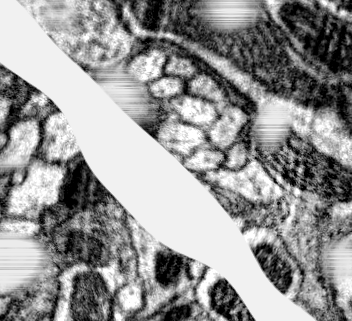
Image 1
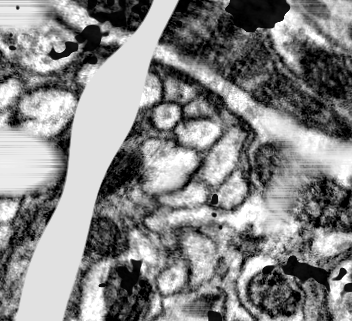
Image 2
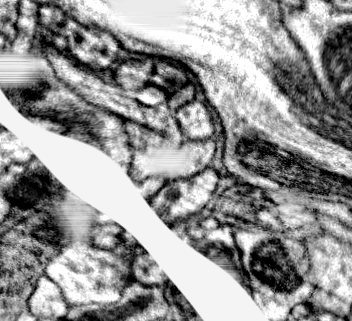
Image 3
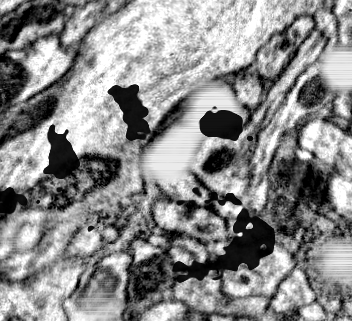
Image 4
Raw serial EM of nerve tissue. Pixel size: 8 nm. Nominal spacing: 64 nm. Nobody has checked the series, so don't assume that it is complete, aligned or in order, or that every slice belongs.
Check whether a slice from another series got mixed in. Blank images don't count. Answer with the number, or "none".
none

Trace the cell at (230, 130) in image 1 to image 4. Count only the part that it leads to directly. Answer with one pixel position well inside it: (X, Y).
(175, 183)

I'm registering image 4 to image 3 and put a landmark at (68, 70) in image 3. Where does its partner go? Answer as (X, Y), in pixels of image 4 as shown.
(290, 79)

